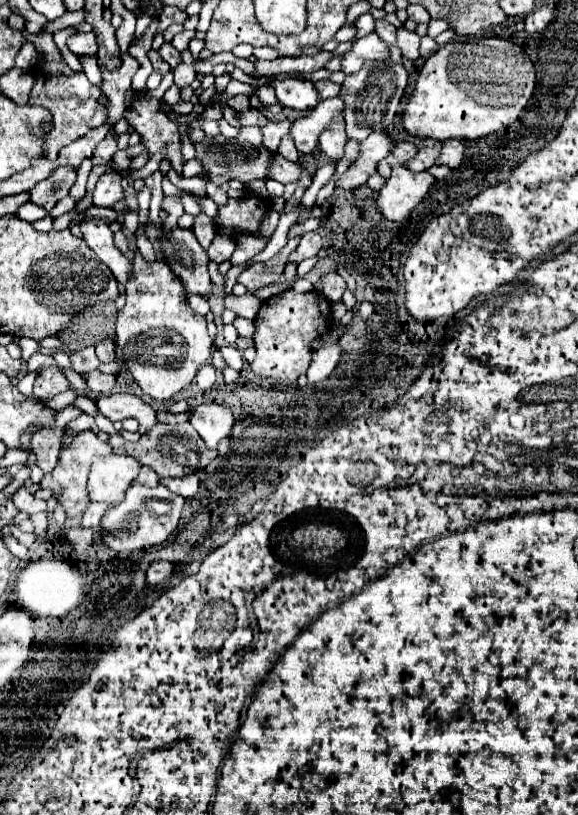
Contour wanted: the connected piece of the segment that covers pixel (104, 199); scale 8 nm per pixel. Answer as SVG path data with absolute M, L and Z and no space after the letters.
M109 171L99 177L95 191L93 191L93 205L97 207L113 207L117 201L123 199L121 189L121 173Z

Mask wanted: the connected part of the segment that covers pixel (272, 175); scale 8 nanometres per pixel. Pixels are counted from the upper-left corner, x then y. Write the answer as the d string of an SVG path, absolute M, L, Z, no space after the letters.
M273 153L273 159L271 159L271 165L269 165L269 171L267 171L267 177L269 179L275 179L283 185L287 183L293 183L299 179L299 171L301 171L301 165L299 163L289 163L283 155L279 153Z

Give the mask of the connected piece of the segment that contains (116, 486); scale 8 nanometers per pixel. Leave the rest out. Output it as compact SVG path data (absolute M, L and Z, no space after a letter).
M107 455L95 459L87 483L89 499L119 505L123 501L125 489L135 481L139 467L141 465L137 459L125 455Z

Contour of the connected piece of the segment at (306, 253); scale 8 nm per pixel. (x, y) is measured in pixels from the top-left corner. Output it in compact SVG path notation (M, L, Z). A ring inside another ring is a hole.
M305 233L299 247L291 253L289 261L295 261L295 263L301 263L303 259L309 259L309 257L315 257L317 253L321 251L321 235L319 233Z

